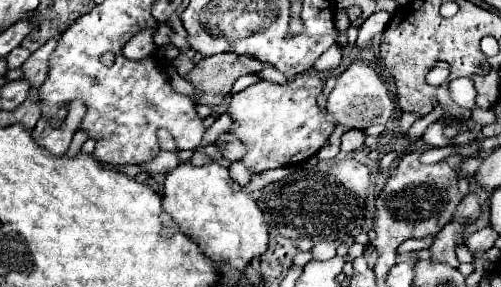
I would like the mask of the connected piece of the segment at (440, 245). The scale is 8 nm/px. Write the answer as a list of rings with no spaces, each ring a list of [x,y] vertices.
[[[452,221],[448,223],[436,237],[434,237],[434,243],[430,247],[430,253],[432,253],[432,261],[438,261],[438,263],[448,263],[450,267],[458,267],[458,259],[454,255],[454,249],[456,249],[456,237],[466,229],[470,227],[472,221],[466,221],[466,223],[460,223],[460,221]]]

